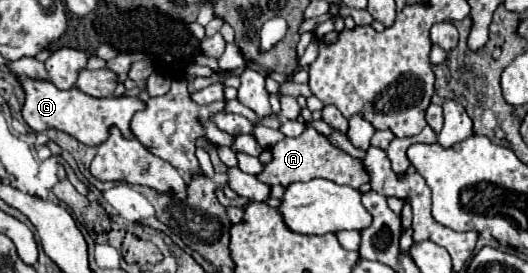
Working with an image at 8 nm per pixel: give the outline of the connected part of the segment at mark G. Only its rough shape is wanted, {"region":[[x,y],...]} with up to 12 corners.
{"region":[[19,78],[23,120],[87,146],[129,122],[143,100],[93,98],[51,80]]}

